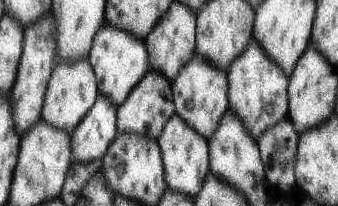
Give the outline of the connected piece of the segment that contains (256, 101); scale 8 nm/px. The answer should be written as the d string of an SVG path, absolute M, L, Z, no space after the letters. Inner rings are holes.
M251 37L243 54L231 62L227 80L228 109L231 110L231 114L235 114L235 118L241 118L251 138L259 140L267 128L273 128L286 117L289 106L287 94L289 78L285 76L285 72L279 68L277 62L271 62L267 52L259 46L259 42L255 42L255 38Z

